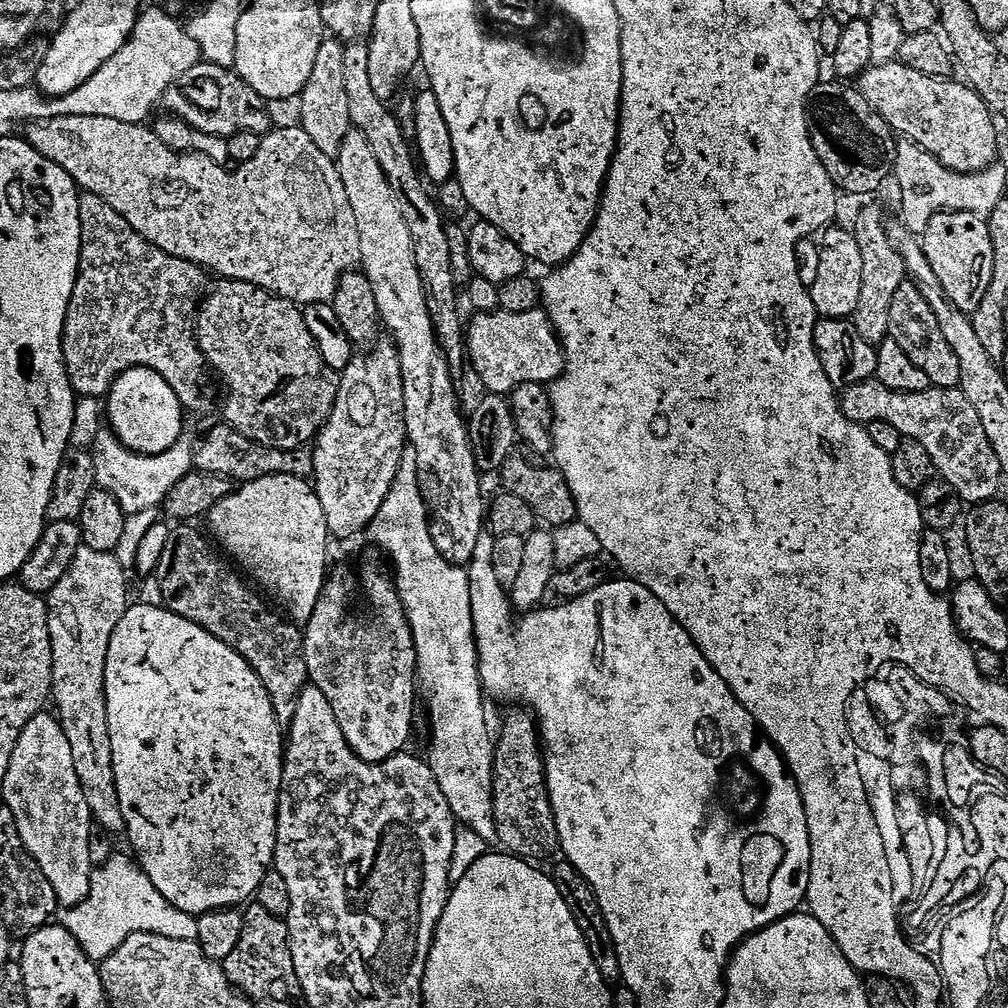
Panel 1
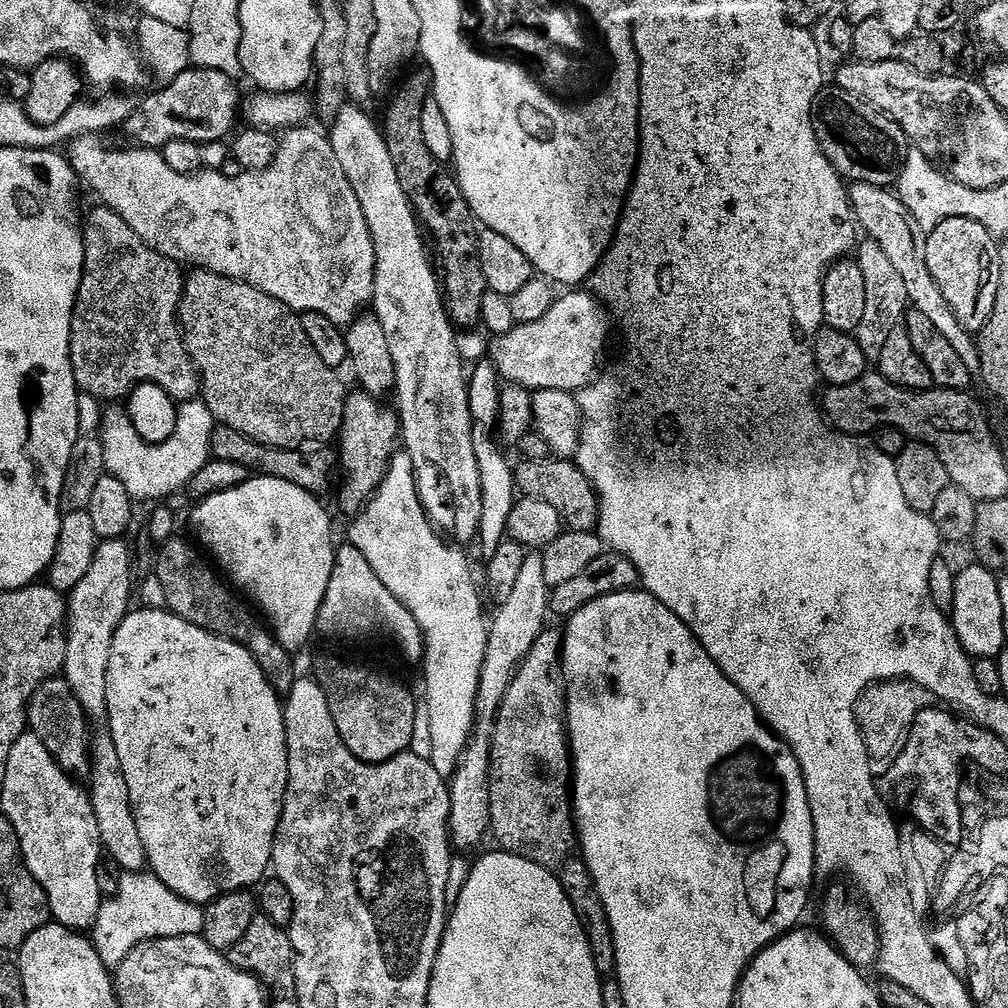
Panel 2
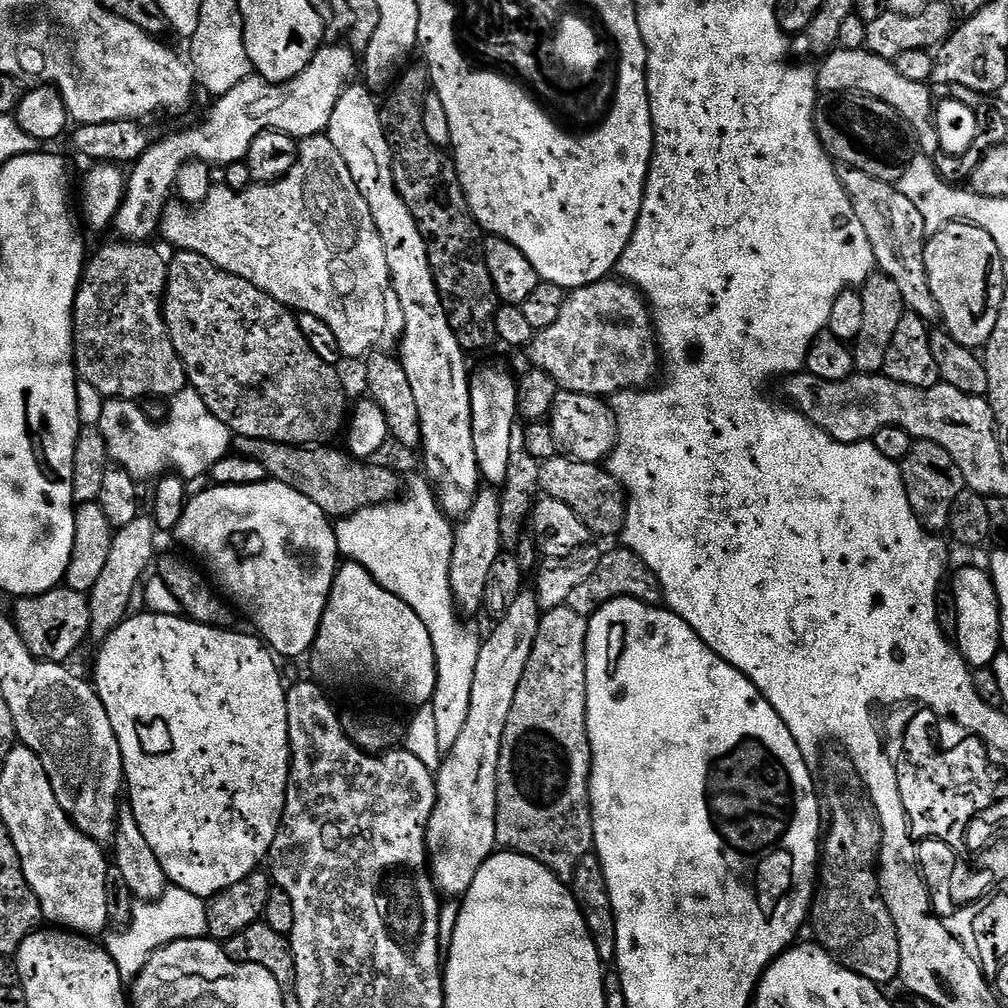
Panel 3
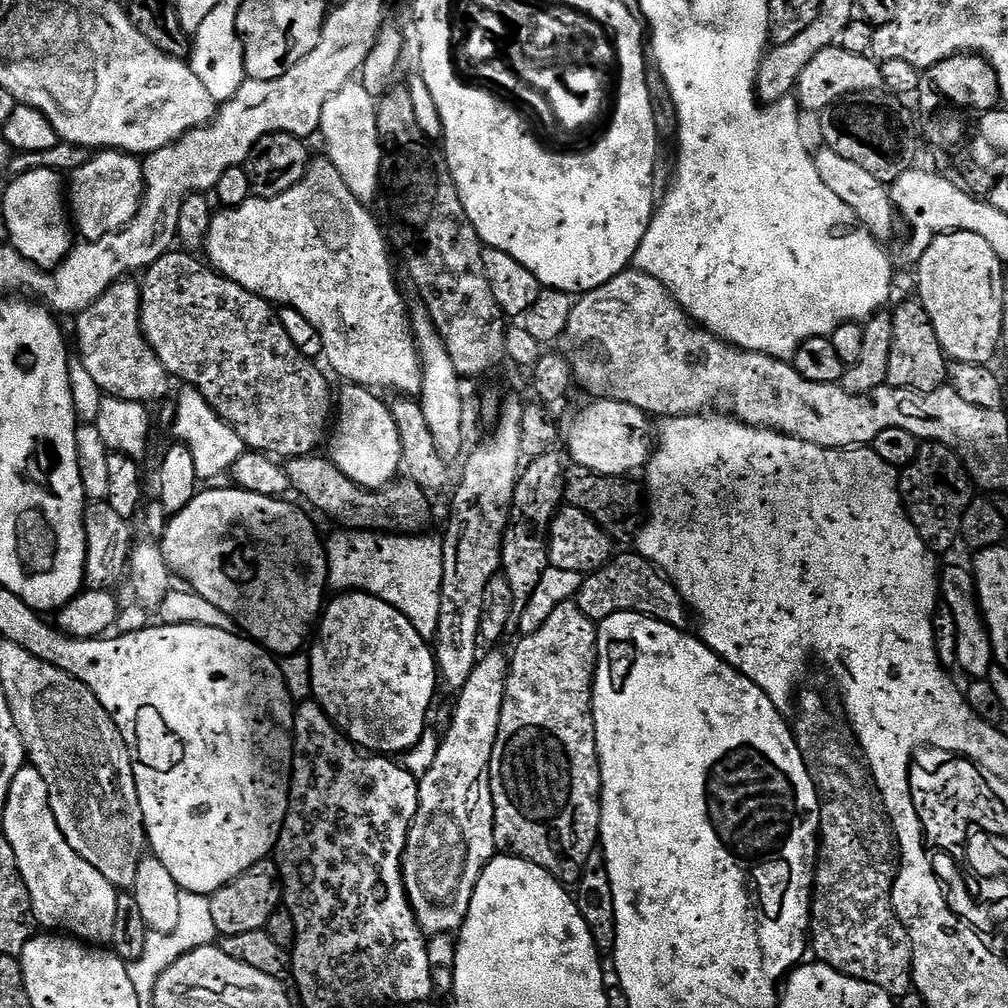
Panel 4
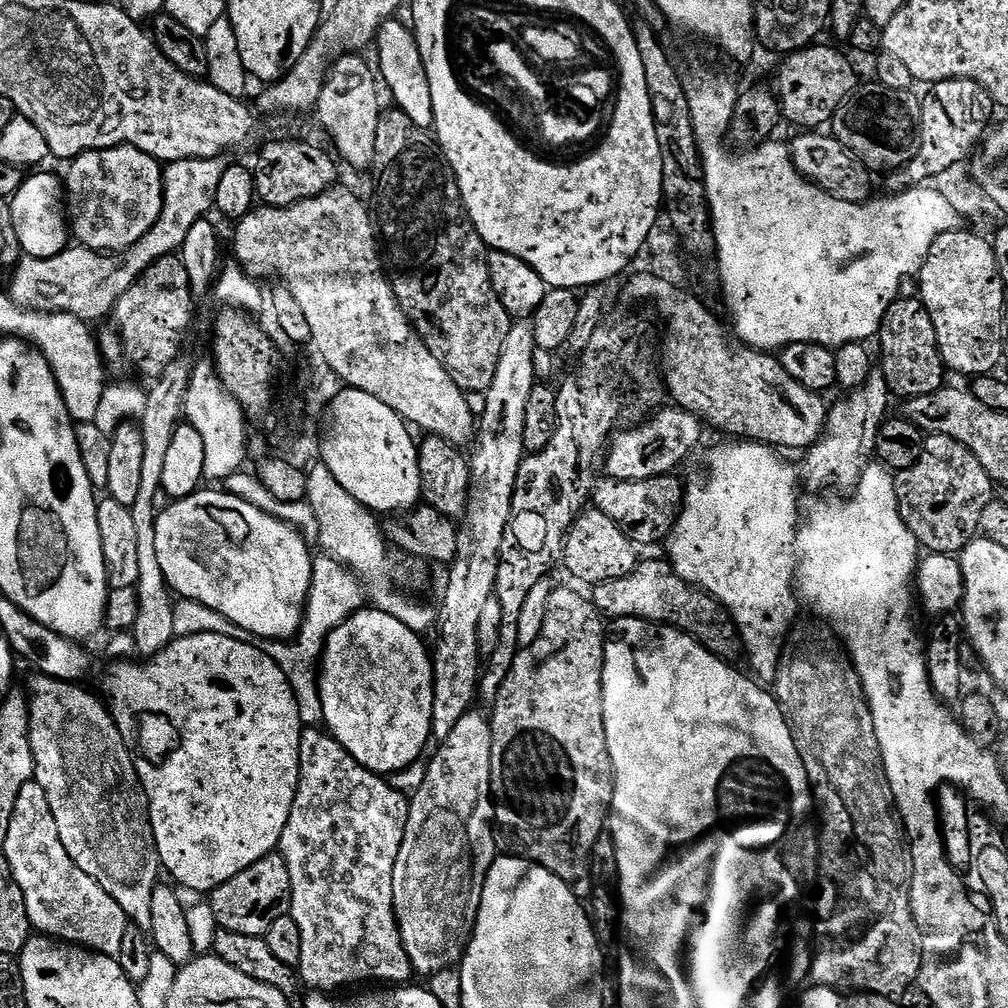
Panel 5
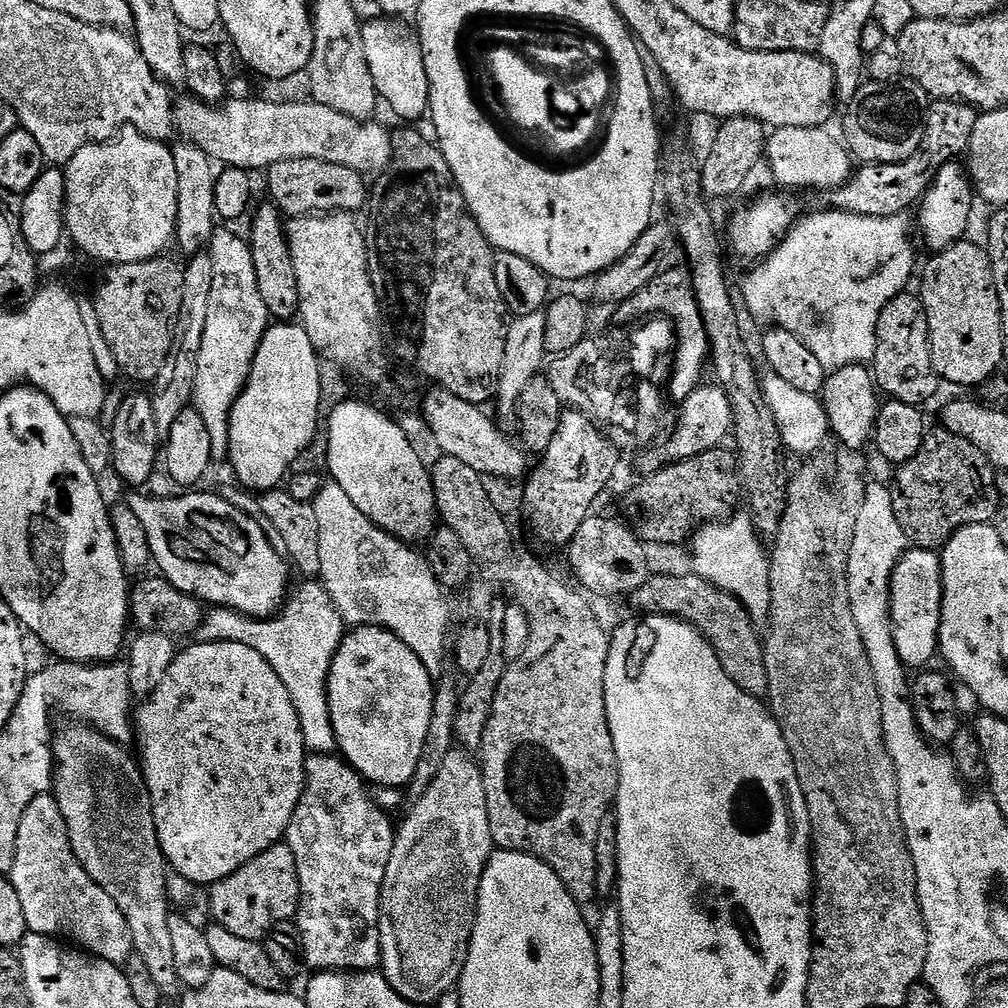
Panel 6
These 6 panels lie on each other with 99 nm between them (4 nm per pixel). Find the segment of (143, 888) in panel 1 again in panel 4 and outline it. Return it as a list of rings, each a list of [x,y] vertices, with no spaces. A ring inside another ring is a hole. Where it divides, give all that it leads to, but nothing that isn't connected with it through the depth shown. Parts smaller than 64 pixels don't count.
[[[181,891],[178,898],[178,926],[174,926],[172,932],[149,932],[146,938],[146,948],[137,960],[128,964],[130,982],[138,994],[141,1005],[148,1006],[152,1003],[152,991],[156,989],[158,978],[178,958],[190,954],[199,948],[207,948],[215,945],[218,940],[218,933],[214,926],[214,918],[210,914],[210,899],[202,894]]]

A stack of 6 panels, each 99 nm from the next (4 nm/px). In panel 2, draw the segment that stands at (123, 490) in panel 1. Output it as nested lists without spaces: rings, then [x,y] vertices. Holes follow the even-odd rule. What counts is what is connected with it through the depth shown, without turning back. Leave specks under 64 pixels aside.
[[[203,399],[185,400],[179,405],[176,413],[176,429],[170,438],[161,444],[151,444],[142,439],[134,422],[128,417],[127,407],[120,402],[112,402],[103,409],[100,417],[100,430],[98,439],[102,442],[102,454],[104,455],[104,471],[107,475],[118,478],[122,486],[126,486],[126,494],[130,494],[133,501],[156,500],[152,502],[164,502],[167,496],[172,496],[176,491],[187,489],[188,483],[206,466],[212,451],[212,431],[216,429],[217,422],[210,414],[210,410],[204,405]]]

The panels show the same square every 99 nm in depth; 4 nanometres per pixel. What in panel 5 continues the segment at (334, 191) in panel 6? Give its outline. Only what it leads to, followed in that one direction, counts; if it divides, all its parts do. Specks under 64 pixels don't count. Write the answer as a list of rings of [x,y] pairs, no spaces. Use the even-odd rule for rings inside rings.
[[[272,140],[256,156],[254,175],[256,194],[261,205],[269,208],[288,208],[303,200],[314,198],[333,187],[337,161],[320,148],[304,140]]]

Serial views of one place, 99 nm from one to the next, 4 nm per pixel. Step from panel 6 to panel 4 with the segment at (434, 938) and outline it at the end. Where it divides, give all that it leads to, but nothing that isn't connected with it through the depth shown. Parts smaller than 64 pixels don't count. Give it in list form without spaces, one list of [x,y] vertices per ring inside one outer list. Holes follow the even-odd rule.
[[[492,650],[489,656],[481,655],[477,659],[470,678],[466,678],[466,686],[459,689],[456,709],[452,712],[452,721],[448,724],[448,733],[432,760],[425,776],[419,777],[420,801],[418,814],[414,814],[414,822],[408,831],[408,841],[404,851],[402,874],[404,889],[412,907],[420,930],[425,934],[431,932],[455,933],[464,925],[466,914],[470,910],[470,898],[474,898],[474,886],[478,886],[478,878],[493,856],[497,855],[494,838],[494,798],[488,781],[490,758],[494,750],[494,738],[498,738],[498,722],[502,714],[504,687],[508,681],[507,655]]]

